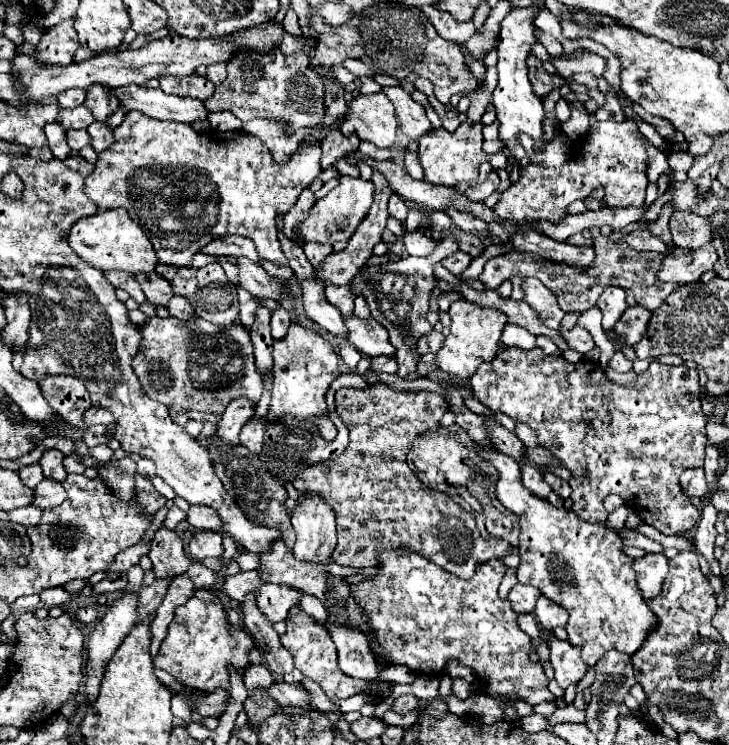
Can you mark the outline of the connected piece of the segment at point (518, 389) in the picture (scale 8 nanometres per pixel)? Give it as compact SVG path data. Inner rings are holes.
M502 349L492 363L482 363L476 375L470 379L474 397L490 407L492 411L502 411L514 419L514 423L526 423L538 437L538 443L548 449L554 457L562 461L566 469L572 471L572 511L588 523L604 523L608 511L602 501L610 493L618 493L624 503L634 509L644 523L656 527L664 535L680 535L690 531L700 517L700 511L690 503L688 495L680 489L680 475L690 467L704 465L706 447L706 417L700 409L700 385L698 371L686 365L672 367L662 363L650 363L650 367L638 375L636 383L630 387L620 387L612 383L598 363L582 359L572 365L566 363L560 353L544 355L542 349ZM620 413L620 425L606 423L606 415Z

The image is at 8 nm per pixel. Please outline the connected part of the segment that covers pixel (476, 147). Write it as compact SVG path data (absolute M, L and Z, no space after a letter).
M462 123L454 133L446 131L446 129L432 129L428 135L424 135L418 143L420 143L420 151L418 151L418 159L424 167L424 181L428 183L438 183L438 185L446 185L446 187L454 187L458 183L458 179L476 179L478 177L478 167L483 162L488 161L492 167L504 169L507 164L507 156L502 152L487 154L482 151L482 123Z

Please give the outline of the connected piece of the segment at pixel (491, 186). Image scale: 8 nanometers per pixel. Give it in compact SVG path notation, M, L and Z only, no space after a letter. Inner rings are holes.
M492 171L484 183L474 185L474 187L468 187L464 195L466 195L470 201L484 201L488 195L492 195L492 193L498 189L498 185L500 185L500 177L496 175L496 171Z

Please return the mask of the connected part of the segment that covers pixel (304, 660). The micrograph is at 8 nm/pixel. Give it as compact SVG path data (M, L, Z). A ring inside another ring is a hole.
M296 613L296 615L290 615L286 619L286 633L280 637L282 645L294 655L294 667L298 671L302 671L304 677L310 677L314 679L316 683L320 683L320 687L324 689L324 693L328 695L328 699L336 701L336 699L342 699L342 697L352 697L360 691L366 689L366 683L360 679L354 679L350 675L342 675L336 659L336 647L332 643L332 637L328 635L328 629L324 623L316 623L312 617L308 617L306 613Z

